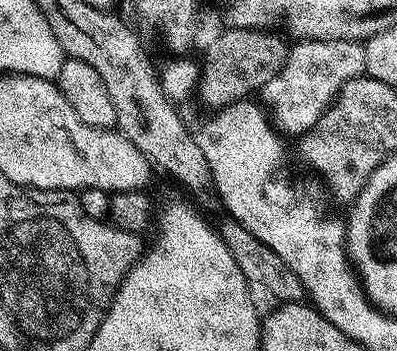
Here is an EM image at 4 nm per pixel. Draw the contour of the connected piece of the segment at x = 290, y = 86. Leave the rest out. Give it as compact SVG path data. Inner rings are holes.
M316 40L315 42L295 41L293 45L289 47L284 68L280 68L280 72L276 76L272 76L272 80L268 80L268 84L264 87L264 95L266 94L267 100L270 101L271 106L274 108L274 114L272 110L273 121L280 127L283 135L289 136L289 134L295 134L295 136L301 136L305 134L307 130L311 130L311 128L318 123L320 116L333 105L338 94L341 93L348 82L353 78L361 78L365 74L366 47L362 42L349 42L348 40Z

